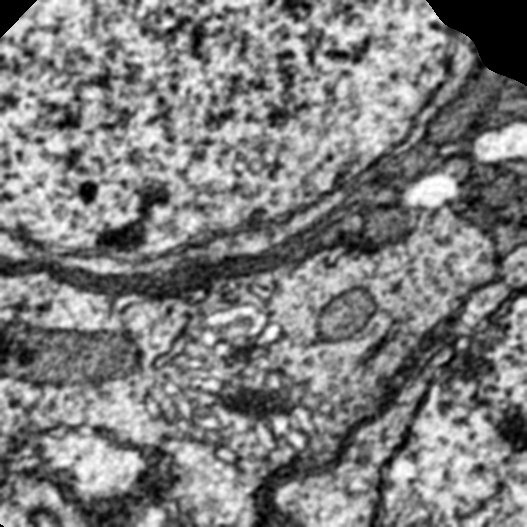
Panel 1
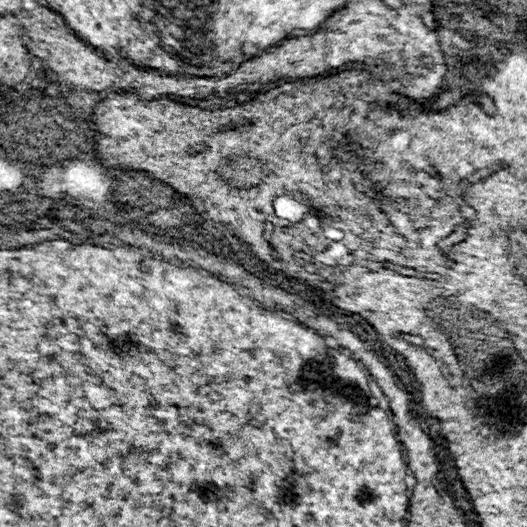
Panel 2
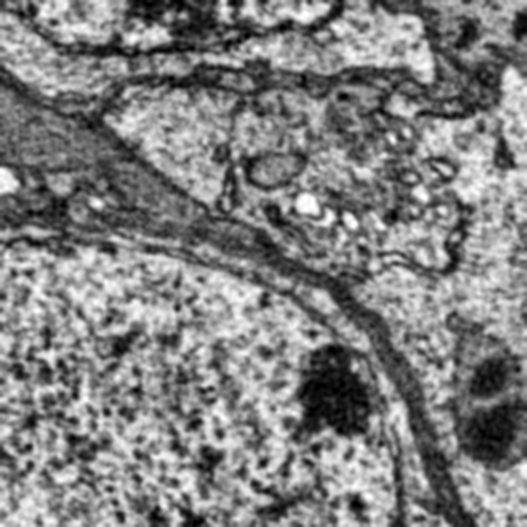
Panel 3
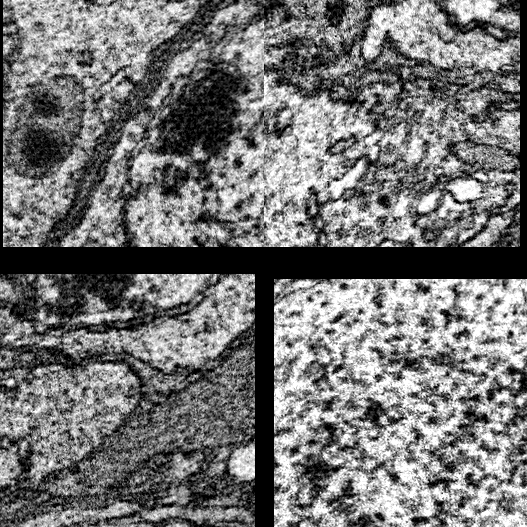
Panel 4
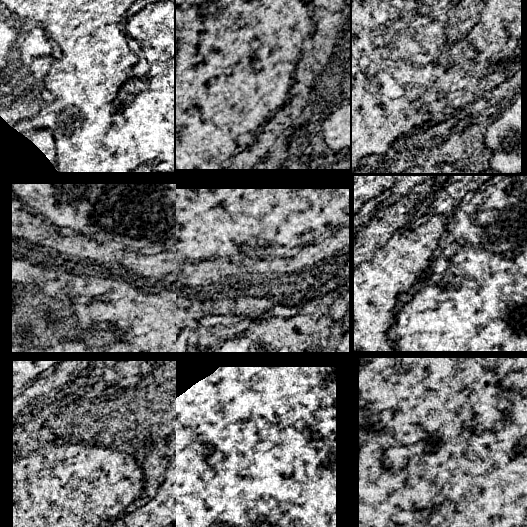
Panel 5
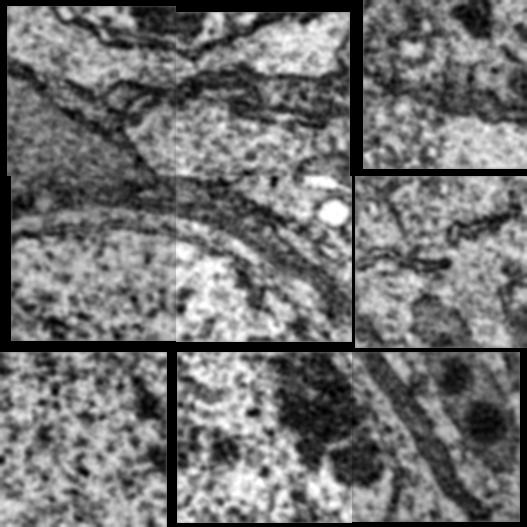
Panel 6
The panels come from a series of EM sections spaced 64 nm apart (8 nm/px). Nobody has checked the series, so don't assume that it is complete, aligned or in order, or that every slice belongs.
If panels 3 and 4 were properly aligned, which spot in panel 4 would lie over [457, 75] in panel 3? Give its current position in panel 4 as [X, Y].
[343, 60]

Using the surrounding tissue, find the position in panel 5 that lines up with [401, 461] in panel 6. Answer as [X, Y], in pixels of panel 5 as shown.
[32, 216]

